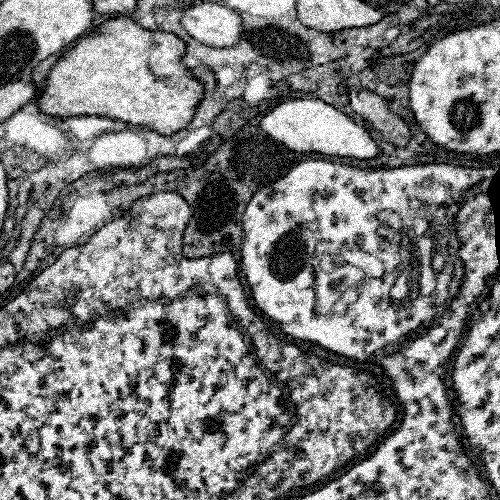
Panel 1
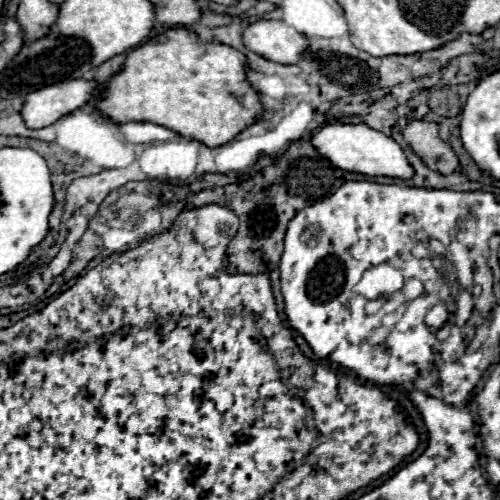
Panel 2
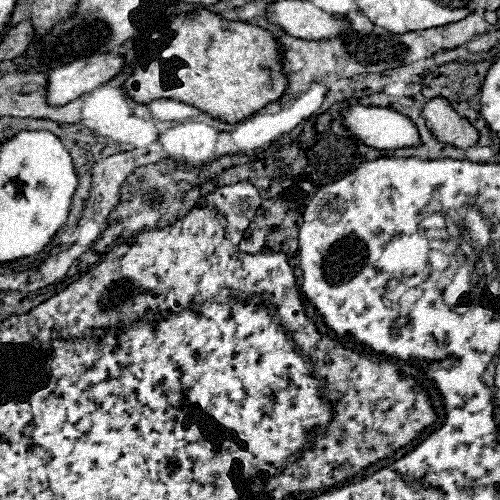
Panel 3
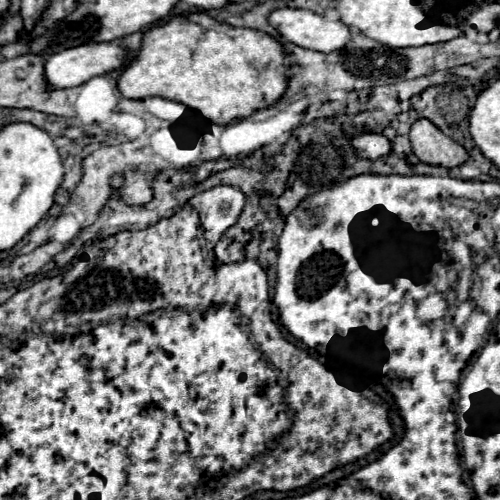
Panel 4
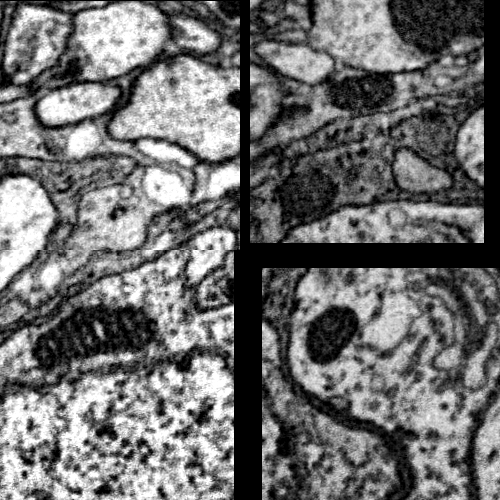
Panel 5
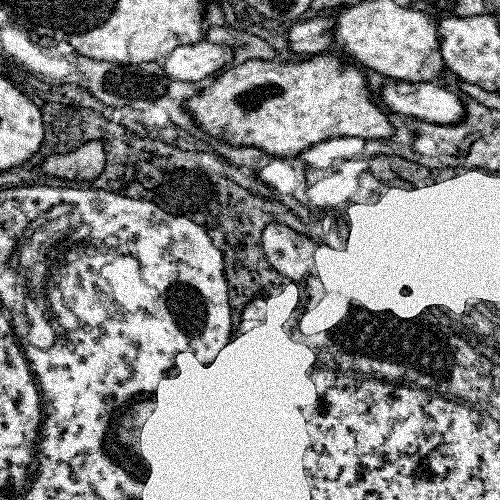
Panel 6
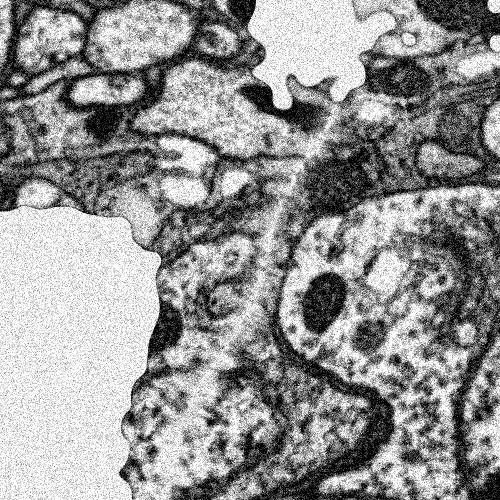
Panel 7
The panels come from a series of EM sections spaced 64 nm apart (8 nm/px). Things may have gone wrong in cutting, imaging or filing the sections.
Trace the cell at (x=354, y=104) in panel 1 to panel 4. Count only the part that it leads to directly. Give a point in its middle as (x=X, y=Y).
(x=430, y=144)

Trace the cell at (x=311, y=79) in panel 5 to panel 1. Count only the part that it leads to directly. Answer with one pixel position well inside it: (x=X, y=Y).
(x=211, y=24)

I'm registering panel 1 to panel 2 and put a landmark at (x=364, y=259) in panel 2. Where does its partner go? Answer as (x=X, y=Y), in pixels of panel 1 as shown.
(x=325, y=239)

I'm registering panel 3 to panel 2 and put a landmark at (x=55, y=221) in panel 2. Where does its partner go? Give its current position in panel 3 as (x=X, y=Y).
(x=73, y=200)

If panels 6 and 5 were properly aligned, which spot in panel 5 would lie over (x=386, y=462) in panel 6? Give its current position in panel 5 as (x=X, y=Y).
(x=91, y=460)

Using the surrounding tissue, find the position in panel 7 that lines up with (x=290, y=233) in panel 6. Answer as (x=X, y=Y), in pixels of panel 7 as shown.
(x=219, y=233)

